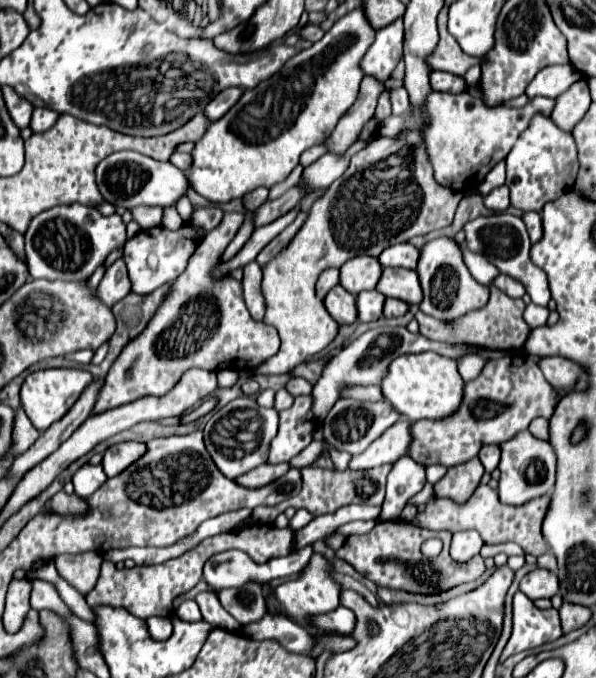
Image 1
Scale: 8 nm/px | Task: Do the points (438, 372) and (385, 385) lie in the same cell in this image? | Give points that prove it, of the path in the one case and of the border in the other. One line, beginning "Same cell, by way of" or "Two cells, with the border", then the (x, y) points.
Same cell, by way of (412, 379)

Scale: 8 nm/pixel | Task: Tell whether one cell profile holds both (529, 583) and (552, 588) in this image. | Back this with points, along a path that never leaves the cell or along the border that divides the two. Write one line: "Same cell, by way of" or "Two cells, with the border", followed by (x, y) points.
Same cell, by way of (540, 592)

